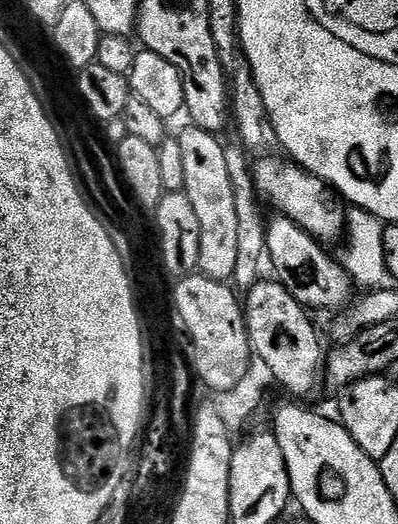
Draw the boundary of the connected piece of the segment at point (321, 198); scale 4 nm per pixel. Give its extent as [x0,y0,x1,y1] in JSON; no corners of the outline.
[252,156,346,244]

